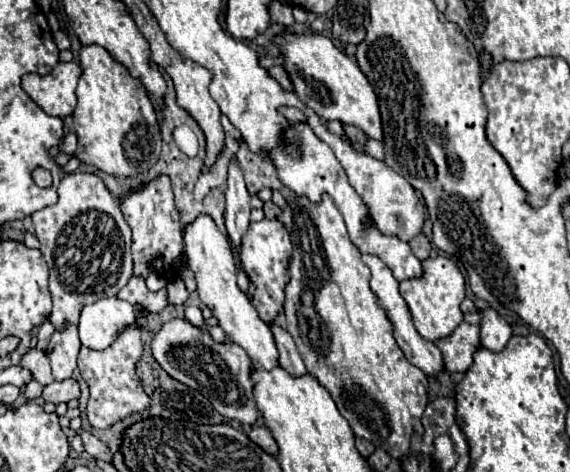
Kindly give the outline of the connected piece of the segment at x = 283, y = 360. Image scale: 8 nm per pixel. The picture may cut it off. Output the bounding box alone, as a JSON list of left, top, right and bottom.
[272,325,306,377]

